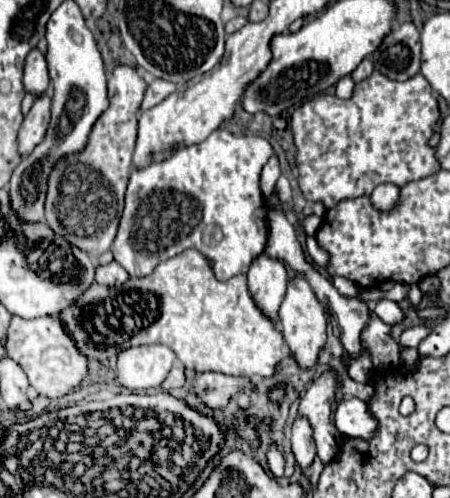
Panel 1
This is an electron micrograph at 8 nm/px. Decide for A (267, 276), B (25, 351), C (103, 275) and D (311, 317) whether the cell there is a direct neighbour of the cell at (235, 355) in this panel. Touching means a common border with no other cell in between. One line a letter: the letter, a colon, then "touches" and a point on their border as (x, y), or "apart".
A: touches (256, 302)
B: touches (73, 337)
C: touches (111, 287)
D: touches (282, 335)

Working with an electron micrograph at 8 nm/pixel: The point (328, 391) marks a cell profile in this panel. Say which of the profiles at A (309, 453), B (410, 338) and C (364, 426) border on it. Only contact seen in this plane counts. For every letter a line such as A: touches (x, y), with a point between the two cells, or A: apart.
A: touches (311, 432)
B: apart
C: touches (337, 429)

